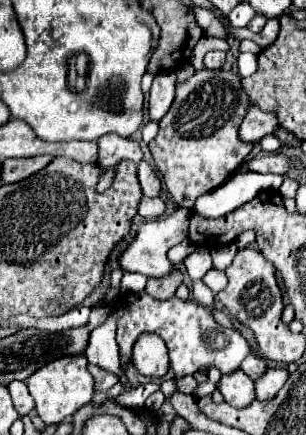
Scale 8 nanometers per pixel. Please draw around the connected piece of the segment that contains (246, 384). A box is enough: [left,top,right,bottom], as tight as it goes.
[218,369,256,407]

